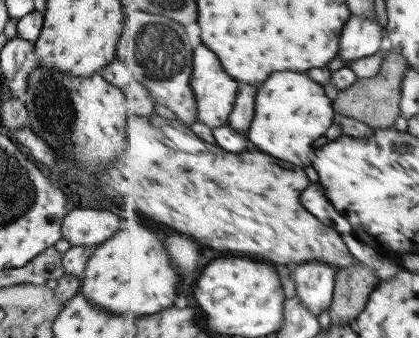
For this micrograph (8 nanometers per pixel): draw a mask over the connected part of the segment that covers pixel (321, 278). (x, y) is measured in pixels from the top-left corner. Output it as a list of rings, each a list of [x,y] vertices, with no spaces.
[[[323,261],[298,265],[294,274],[297,298],[305,302],[309,312],[323,314],[334,304],[338,284],[338,269]]]

